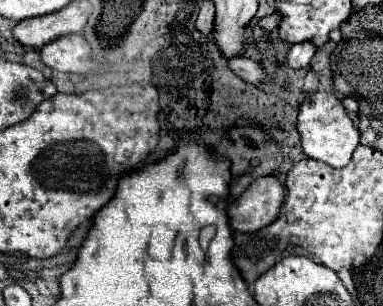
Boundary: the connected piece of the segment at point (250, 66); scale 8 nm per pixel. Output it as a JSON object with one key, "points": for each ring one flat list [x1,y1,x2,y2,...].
{"points":[[232,57,232,59,228,59,228,67,240,79,244,79,246,83,258,85,258,83,264,81,264,71,262,71,262,67,254,59,248,59,248,57]]}

